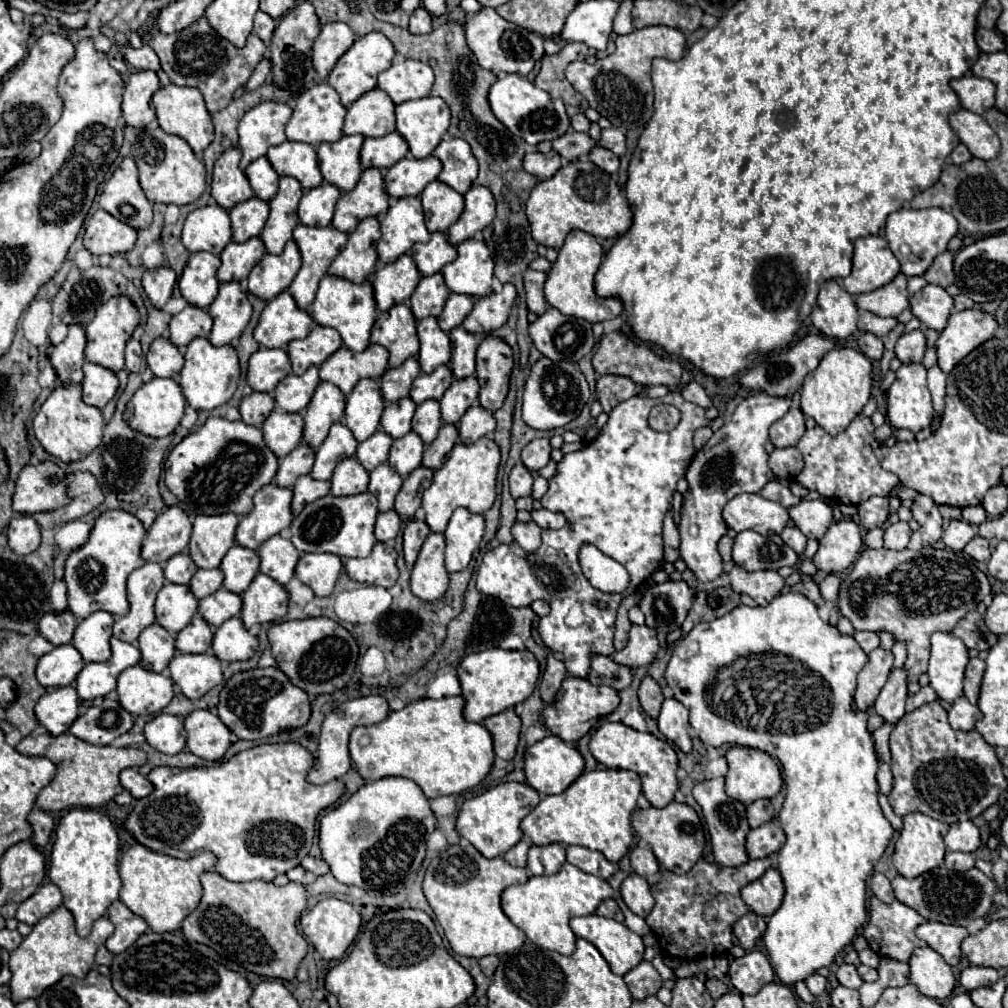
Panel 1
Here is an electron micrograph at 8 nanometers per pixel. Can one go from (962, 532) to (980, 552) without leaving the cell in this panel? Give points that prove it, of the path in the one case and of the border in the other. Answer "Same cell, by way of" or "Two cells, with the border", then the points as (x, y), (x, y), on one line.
Two cells, with the border (962, 552), (965, 545), (978, 534)

